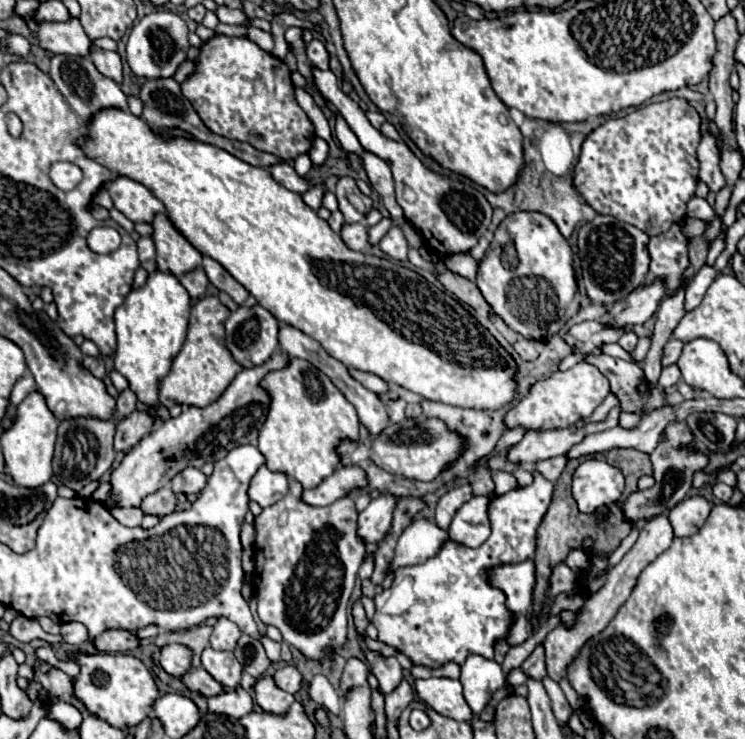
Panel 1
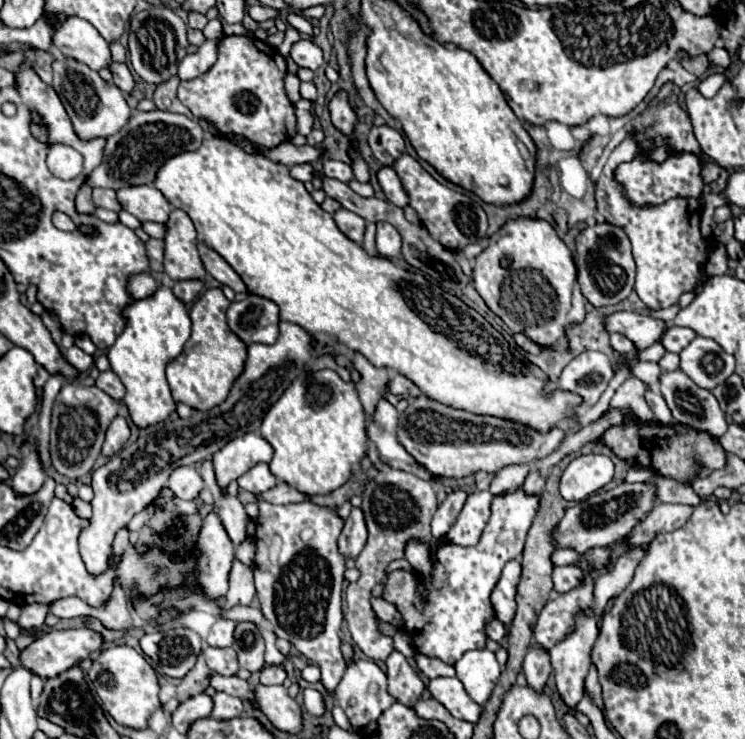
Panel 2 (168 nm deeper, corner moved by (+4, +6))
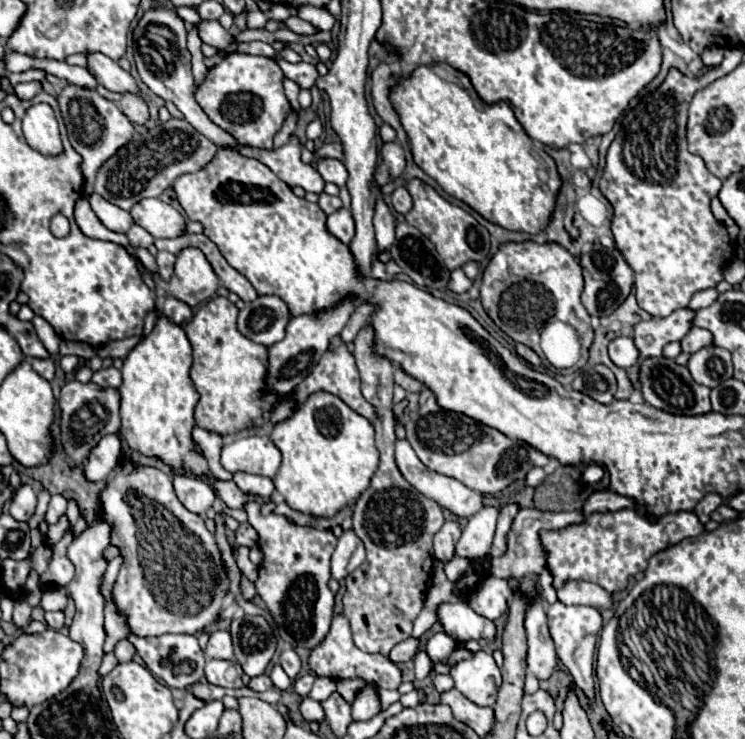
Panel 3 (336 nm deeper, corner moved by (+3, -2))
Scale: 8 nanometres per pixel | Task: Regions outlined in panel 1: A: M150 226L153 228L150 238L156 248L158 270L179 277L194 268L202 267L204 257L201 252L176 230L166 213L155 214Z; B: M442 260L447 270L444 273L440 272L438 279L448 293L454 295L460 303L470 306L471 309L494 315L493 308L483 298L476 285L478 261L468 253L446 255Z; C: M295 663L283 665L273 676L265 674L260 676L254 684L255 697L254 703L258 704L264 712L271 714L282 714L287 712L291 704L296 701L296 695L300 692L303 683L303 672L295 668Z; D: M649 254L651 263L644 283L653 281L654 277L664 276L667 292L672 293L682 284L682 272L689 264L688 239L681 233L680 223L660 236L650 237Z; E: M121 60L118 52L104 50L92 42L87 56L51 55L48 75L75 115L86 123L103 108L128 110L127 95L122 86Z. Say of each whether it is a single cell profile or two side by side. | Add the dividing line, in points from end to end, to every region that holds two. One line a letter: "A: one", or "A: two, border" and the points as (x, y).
A: one
B: two, border (447, 269), (458, 273), (466, 279), (475, 281)
C: two, border (273, 676), (274, 681), (282, 689), (295, 695)
D: one
E: two, border (89, 55), (88, 57), (92, 63), (104, 75), (121, 84)

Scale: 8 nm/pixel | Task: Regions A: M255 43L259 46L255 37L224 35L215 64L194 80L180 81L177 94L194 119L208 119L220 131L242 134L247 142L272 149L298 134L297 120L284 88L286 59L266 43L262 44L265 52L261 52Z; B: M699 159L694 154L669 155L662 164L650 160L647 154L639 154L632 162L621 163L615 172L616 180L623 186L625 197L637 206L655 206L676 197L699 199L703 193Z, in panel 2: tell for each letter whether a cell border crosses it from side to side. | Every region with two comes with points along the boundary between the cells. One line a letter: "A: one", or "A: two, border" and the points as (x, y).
A: one
B: one

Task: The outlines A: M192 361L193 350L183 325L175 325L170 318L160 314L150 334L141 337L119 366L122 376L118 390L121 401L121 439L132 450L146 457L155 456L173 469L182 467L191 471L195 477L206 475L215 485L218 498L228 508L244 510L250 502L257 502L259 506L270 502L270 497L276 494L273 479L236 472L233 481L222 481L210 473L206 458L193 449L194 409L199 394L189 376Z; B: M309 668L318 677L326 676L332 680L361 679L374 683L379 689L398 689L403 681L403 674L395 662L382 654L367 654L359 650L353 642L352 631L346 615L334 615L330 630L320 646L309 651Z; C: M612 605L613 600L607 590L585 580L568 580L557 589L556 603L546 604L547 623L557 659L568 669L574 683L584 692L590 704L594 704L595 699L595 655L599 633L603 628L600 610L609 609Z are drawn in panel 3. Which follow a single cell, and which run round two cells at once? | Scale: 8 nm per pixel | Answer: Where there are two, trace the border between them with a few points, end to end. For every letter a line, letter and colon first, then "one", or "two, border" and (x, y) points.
A: two, border (233, 480), (239, 489), (247, 493), (269, 497)
B: one
C: two, border (557, 601), (568, 605), (592, 605), (599, 611)

